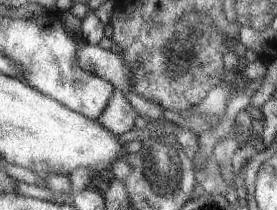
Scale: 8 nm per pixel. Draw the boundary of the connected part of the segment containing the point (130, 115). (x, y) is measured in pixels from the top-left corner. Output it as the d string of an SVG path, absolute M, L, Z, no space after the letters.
M116 89L109 107L98 122L118 137L135 128L137 117L138 113L126 98L126 94Z

